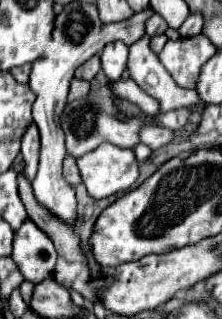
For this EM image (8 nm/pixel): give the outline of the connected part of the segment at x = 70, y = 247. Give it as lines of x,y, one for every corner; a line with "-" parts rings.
19,175
19,195
21,195
21,201
27,209
27,215
29,219
43,231
49,235
49,239
53,241
57,253
59,253
59,259
57,259
57,267
55,267
55,281
59,281
63,287
67,289
75,289
79,291
85,299
89,299
91,303
99,303
99,289
93,289
91,287
91,269
87,265
87,255
83,253
81,249
81,239
79,235
75,235
75,231
69,227
69,225
63,225
63,221
59,221
57,217
51,217
51,213
47,213
33,197
33,189
31,185
27,185
27,181
23,181
23,177

